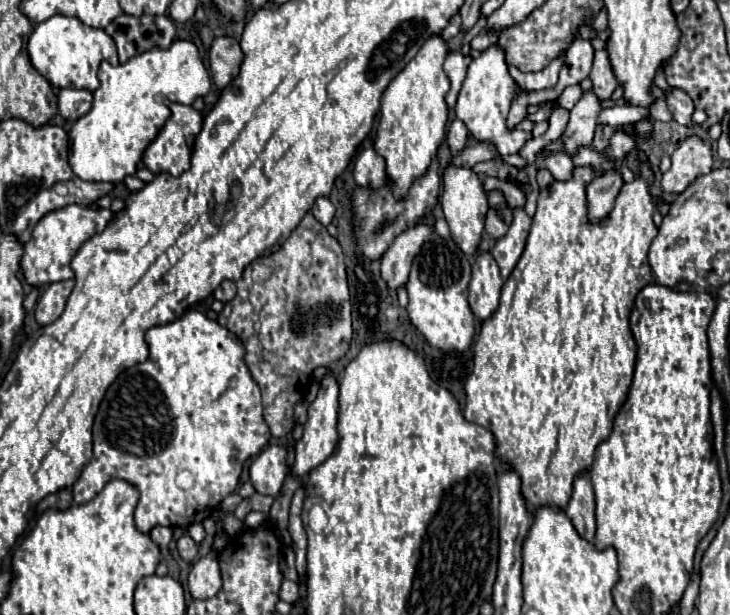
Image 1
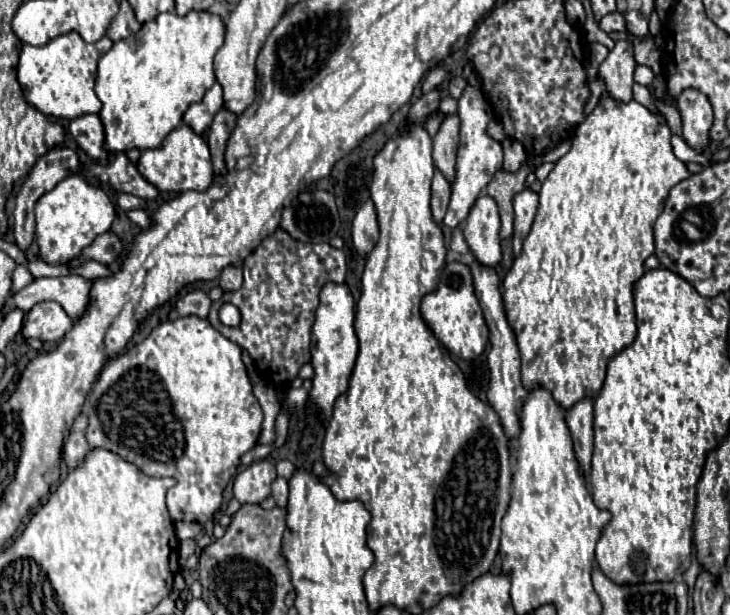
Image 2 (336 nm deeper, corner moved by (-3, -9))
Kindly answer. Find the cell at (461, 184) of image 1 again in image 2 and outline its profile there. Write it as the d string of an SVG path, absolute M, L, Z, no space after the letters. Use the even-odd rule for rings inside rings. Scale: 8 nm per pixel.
M457 113L445 115L437 135L433 137L433 161L449 181L453 181L455 175L457 145L459 145L459 117Z

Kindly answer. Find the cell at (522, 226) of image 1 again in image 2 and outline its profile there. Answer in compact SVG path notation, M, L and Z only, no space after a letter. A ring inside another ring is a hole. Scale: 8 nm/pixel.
M523 189L521 193L515 195L513 199L515 207L515 231L513 231L513 253L521 253L521 245L525 237L529 235L529 229L533 225L537 207L539 207L539 195L531 189Z

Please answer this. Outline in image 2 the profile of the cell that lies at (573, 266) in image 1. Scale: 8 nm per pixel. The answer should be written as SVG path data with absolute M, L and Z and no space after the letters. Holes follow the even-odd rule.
M597 103L597 109L601 113L589 113L587 119L575 129L571 137L571 149L567 155L563 155L547 179L543 181L543 187L539 191L539 209L531 227L531 233L523 241L521 255L515 259L513 267L509 269L507 277L503 279L503 301L505 301L505 313L509 319L509 325L513 327L517 335L517 345L521 353L521 379L527 389L533 389L535 385L545 385L555 401L569 409L573 403L581 401L583 397L595 397L603 385L605 379L605 369L609 359L631 345L637 335L637 325L635 325L635 307L633 307L633 283L645 273L643 261L655 253L655 243L653 243L653 225L663 213L663 205L667 201L667 193L671 187L675 187L679 181L691 177L691 171L683 161L679 161L673 155L671 149L671 129L663 117L663 113L651 113L647 107L641 103Z

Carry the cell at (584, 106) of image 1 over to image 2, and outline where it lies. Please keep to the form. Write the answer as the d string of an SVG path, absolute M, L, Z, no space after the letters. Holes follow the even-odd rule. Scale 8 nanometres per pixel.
M617 41L615 49L607 55L607 59L599 67L599 77L605 79L605 89L611 97L619 101L631 101L631 87L633 87L633 71L637 67L633 43L631 41Z

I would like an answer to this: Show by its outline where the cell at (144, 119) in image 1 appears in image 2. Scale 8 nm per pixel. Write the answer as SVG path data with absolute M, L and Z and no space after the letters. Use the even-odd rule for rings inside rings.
M191 11L183 17L179 17L177 13L159 13L159 17L153 17L151 21L143 23L141 29L131 35L131 37L125 37L121 41L115 41L113 47L99 59L99 71L97 71L97 83L95 83L95 93L97 97L101 99L103 103L103 109L99 111L99 117L103 121L103 127L105 127L105 149L111 151L111 153L119 153L119 151L129 151L129 149L153 149L153 147L159 147L161 141L181 125L181 117L183 113L187 111L187 107L191 103L199 103L203 99L203 95L207 93L207 89L211 89L211 85L215 83L215 69L213 69L213 59L215 59L215 53L219 51L219 47L223 45L223 39L225 39L225 23L219 15L213 15L209 11Z

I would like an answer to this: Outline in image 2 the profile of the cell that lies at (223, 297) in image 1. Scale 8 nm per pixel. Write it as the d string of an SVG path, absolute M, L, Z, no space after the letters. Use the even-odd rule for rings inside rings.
M227 265L223 271L221 271L221 277L219 277L219 285L223 291L237 291L243 283L243 271L241 267L237 265Z

